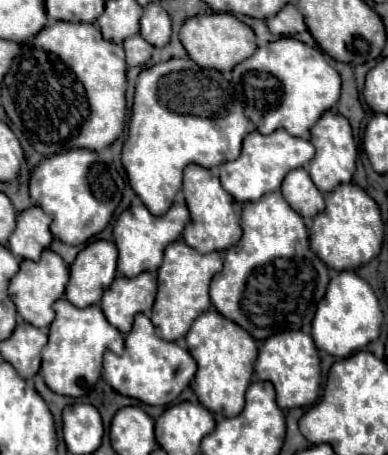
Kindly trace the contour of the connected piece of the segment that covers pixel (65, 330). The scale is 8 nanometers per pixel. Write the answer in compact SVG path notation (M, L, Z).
M66 298L54 302L52 310L56 312L54 322L50 324L48 344L42 350L42 376L48 388L56 394L82 398L90 390L94 390L100 370L102 370L102 356L110 348L114 340L118 340L118 348L122 348L122 334L106 322L100 306L86 306L76 308Z

